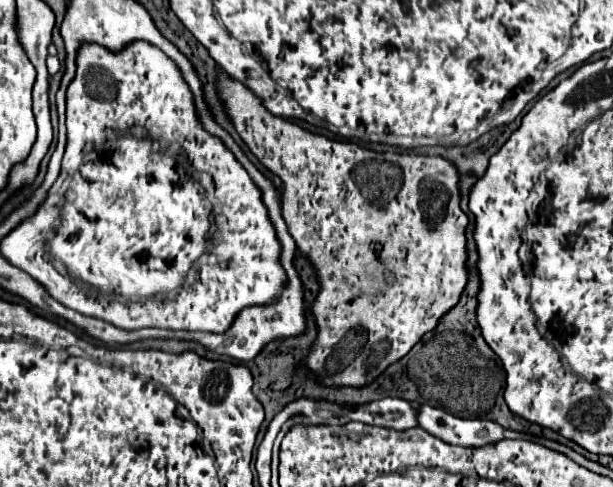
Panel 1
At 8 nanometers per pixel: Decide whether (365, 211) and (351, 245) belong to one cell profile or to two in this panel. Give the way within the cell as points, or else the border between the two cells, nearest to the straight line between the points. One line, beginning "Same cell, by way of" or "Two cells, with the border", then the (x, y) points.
Same cell, by way of (350, 237)

